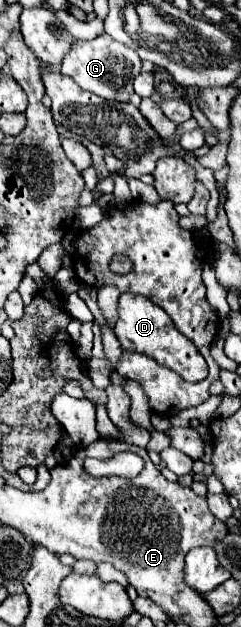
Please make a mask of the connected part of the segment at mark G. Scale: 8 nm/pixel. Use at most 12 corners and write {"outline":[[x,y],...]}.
{"outline":[[105,33],[77,41],[61,75],[129,101],[139,55]]}

